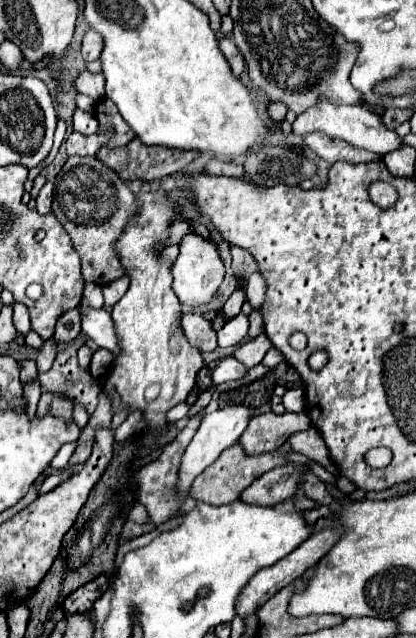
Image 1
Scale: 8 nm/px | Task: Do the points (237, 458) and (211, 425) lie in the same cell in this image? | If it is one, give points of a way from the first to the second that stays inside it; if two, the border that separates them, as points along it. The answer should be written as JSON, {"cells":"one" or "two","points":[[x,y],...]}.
{"cells":"two","points":[[190,495],[193,481],[209,465],[212,465],[227,447],[231,447],[231,445],[238,442]]}

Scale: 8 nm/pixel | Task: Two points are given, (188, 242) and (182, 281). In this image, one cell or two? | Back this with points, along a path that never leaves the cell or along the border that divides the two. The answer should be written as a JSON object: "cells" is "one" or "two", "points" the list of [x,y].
{"cells":"one","points":[[187,262]]}

